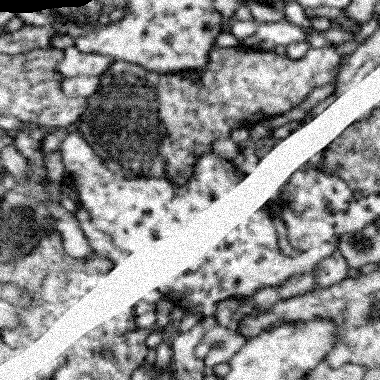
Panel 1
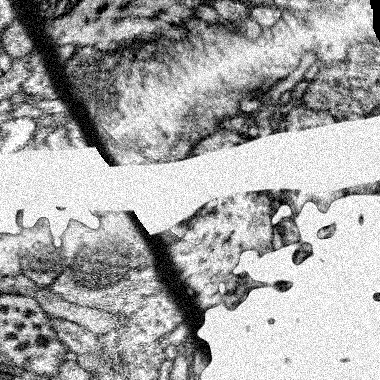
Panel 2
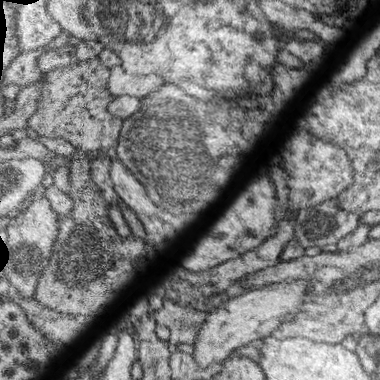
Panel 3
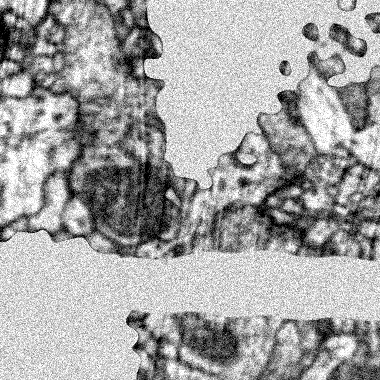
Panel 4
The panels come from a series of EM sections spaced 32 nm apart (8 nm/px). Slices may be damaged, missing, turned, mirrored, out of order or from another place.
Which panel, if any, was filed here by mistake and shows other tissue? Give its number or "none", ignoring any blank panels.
none

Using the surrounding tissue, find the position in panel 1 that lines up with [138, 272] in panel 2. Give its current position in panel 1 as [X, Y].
[48, 236]

